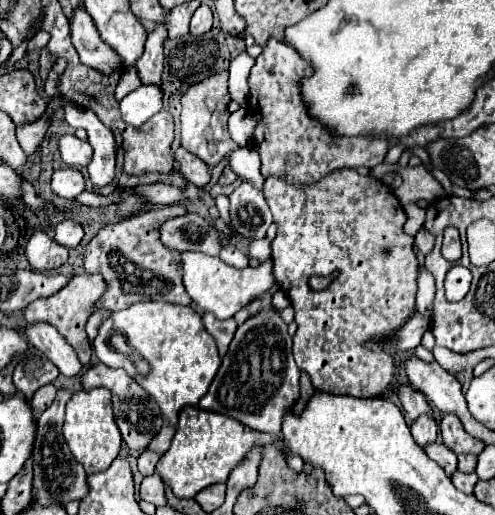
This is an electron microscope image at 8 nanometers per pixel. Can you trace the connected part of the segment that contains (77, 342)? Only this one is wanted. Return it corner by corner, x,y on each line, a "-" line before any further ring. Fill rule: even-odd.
80,274
80,276
74,276
72,282
68,286
64,286
64,290
28,304
28,308
24,310
24,318
26,318
26,322
48,322
54,328
58,328
58,332
76,350
82,366
88,366
90,358
92,358
92,346
90,346
84,326
86,326
86,320
92,316
96,302
104,296
104,292
106,292
106,282
104,282
102,274

